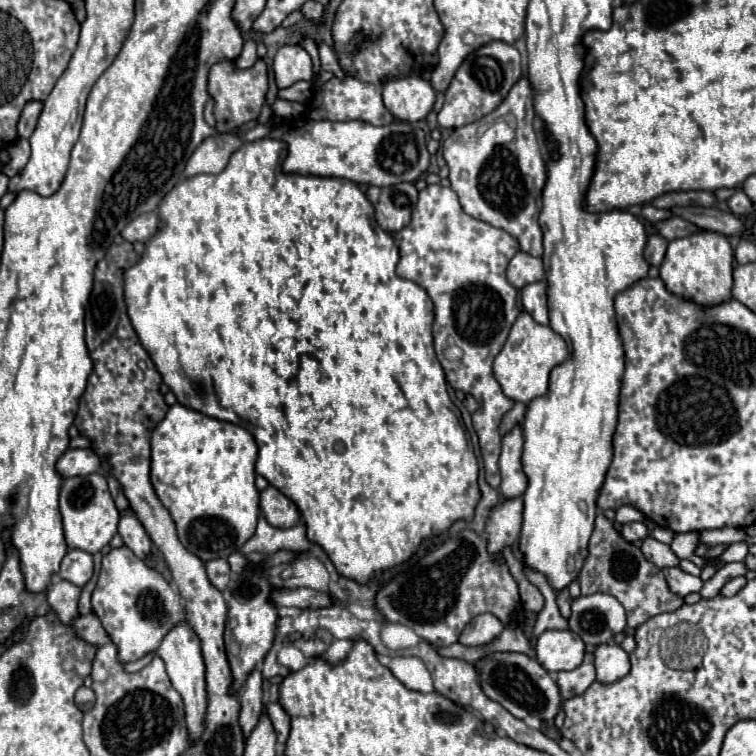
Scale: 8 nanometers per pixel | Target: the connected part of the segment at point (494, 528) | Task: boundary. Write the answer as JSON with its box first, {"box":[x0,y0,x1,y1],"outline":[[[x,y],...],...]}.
{"box":[487,499,523,555],"outline":[[[507,499],[503,505],[495,507],[487,521],[487,541],[489,553],[499,555],[505,545],[513,545],[519,537],[523,523],[523,499]]]}

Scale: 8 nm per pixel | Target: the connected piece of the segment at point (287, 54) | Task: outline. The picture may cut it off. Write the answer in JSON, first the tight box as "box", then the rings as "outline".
{"box":[273,45,313,89],"outline":[[[283,45],[273,59],[273,71],[277,87],[285,89],[295,81],[311,81],[313,61],[301,45]]]}

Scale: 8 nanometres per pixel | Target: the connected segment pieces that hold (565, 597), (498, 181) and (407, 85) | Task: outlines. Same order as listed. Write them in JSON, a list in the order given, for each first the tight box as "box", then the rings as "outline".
[{"box":[557,587,571,619],"outline":[[[565,587],[565,589],[561,589],[559,593],[557,593],[557,605],[559,605],[559,611],[561,611],[561,615],[567,619],[569,615],[571,615],[571,597],[569,597],[569,587]]]},{"box":[443,77,547,257],"outline":[[[527,77],[519,79],[493,113],[455,129],[443,143],[443,157],[449,165],[451,189],[457,193],[463,211],[511,233],[519,241],[521,251],[541,257],[543,233],[537,219],[547,167],[533,109],[533,89]]]},{"box":[383,75,435,121],"outline":[[[407,75],[397,77],[385,83],[383,87],[383,101],[385,107],[399,119],[399,121],[421,121],[435,105],[435,89],[431,81],[423,77]]]}]

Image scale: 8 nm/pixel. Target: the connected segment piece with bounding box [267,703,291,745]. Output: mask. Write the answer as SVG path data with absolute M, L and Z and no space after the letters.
M269 703L267 705L267 713L269 713L269 717L271 717L271 721L273 721L273 727L275 727L275 733L277 733L277 737L279 737L279 745L285 745L285 741L287 741L287 737L289 737L289 729L291 729L291 725L289 725L289 715L285 713L285 709L279 705L279 703Z

